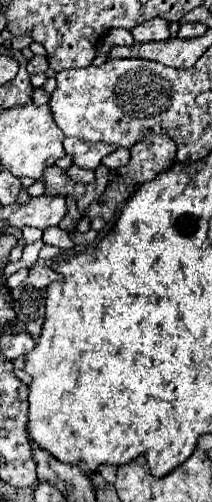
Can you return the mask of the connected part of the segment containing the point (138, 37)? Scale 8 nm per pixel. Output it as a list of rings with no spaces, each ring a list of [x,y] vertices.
[[[153,18],[147,24],[139,24],[131,30],[133,40],[135,42],[153,42],[153,40],[167,40],[169,34],[169,26],[167,20],[163,18]]]

